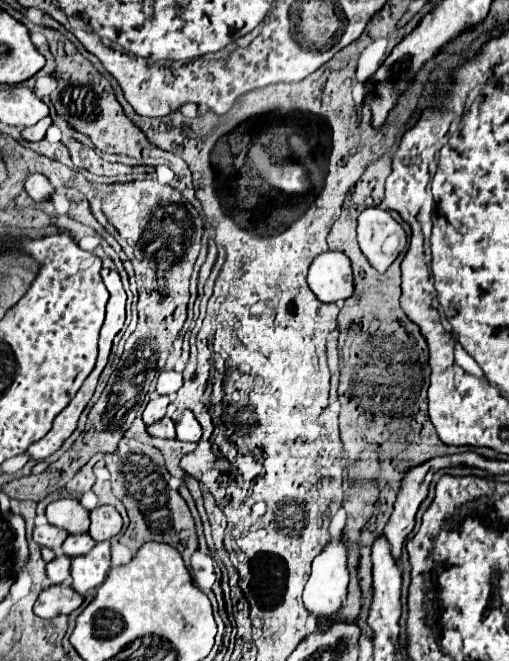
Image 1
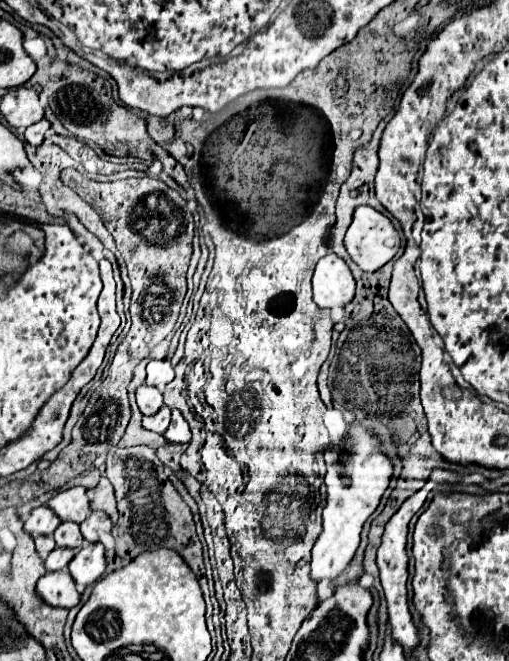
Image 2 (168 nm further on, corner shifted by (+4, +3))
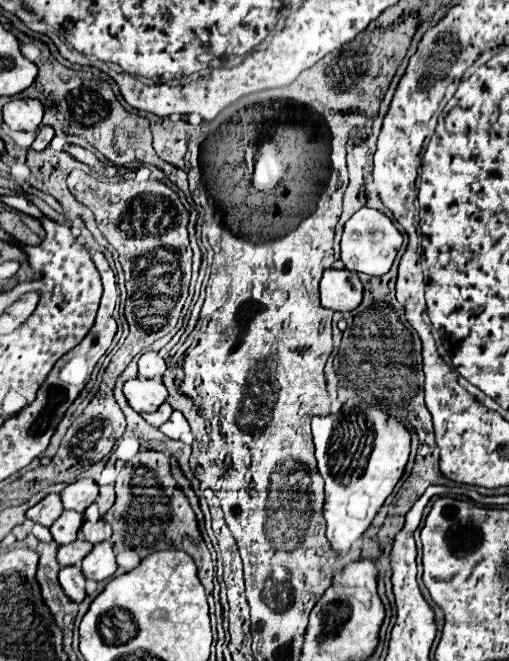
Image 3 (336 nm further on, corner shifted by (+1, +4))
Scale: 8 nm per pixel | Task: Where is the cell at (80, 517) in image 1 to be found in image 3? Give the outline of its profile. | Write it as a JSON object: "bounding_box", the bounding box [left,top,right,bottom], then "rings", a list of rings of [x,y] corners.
{"bounding_box":[61,478,99,514],"rings":[[[83,478],[83,480],[77,480],[77,482],[69,484],[61,492],[61,502],[63,502],[65,510],[75,510],[75,512],[83,514],[85,508],[95,502],[97,494],[99,494],[97,482],[93,482],[89,478]]]}

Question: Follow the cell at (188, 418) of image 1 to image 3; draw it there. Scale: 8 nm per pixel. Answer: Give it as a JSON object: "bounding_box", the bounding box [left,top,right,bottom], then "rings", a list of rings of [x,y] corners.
{"bounding_box":[159,412,189,438],"rings":[[[173,412],[171,414],[171,418],[165,422],[165,424],[161,424],[159,426],[159,430],[165,434],[165,436],[169,436],[169,438],[181,438],[183,434],[187,434],[189,432],[189,422],[187,422],[187,418],[181,414],[181,412]]]}

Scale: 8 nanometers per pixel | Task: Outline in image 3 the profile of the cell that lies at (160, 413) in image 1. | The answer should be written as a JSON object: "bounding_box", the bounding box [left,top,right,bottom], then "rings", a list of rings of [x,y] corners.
{"bounding_box":[123,380,167,414],"rings":[[[129,380],[123,386],[125,398],[139,414],[155,412],[167,400],[167,388],[161,380]]]}

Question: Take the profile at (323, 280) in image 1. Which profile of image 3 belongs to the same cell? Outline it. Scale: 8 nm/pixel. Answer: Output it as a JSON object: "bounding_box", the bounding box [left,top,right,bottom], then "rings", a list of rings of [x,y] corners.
{"bounding_box":[321,268,363,312],"rings":[[[327,268],[321,278],[321,306],[337,312],[351,312],[363,298],[363,284],[359,276],[347,268]]]}

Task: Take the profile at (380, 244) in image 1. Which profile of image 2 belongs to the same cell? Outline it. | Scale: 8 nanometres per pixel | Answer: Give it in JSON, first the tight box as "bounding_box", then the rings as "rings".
{"bounding_box":[344,205,400,273],"rings":[[[360,205],[356,211],[354,211],[354,219],[346,231],[346,237],[344,237],[344,247],[348,251],[348,255],[352,257],[352,261],[362,269],[362,271],[368,271],[368,273],[374,273],[378,271],[380,267],[384,267],[400,249],[400,235],[398,231],[394,229],[392,221],[378,213],[376,209],[368,207],[368,205]]]}

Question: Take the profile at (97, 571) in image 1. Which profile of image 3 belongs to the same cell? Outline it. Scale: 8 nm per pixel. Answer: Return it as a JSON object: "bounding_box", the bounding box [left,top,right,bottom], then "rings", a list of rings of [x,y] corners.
{"bounding_box":[81,542,117,580],"rings":[[[109,542],[95,544],[93,550],[81,562],[81,572],[87,580],[107,580],[115,574],[115,570],[117,562]]]}

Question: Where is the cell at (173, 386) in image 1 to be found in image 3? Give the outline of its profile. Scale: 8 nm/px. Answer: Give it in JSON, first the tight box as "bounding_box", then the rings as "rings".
{"bounding_box":[139,352,167,380],"rings":[[[145,352],[139,358],[139,378],[141,380],[151,380],[151,378],[161,378],[167,370],[165,358],[159,352]]]}

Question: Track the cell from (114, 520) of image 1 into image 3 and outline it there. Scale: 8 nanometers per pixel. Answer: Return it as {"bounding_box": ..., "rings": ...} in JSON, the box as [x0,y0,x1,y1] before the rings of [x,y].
{"bounding_box":[81,518,111,544],"rings":[[[103,518],[97,520],[97,522],[85,520],[81,530],[85,534],[85,540],[91,542],[91,544],[99,544],[99,542],[105,542],[105,540],[111,538],[111,526]]]}

